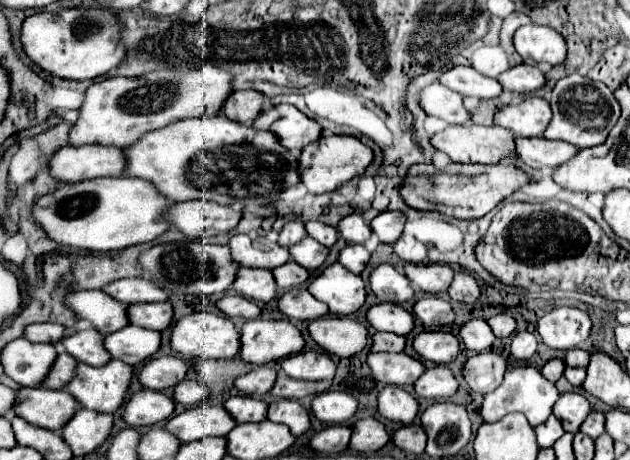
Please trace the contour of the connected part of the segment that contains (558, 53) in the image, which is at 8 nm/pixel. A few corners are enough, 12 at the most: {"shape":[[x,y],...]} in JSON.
{"shape":[[521,26],[513,44],[523,60],[561,64],[563,36],[549,26]]}

